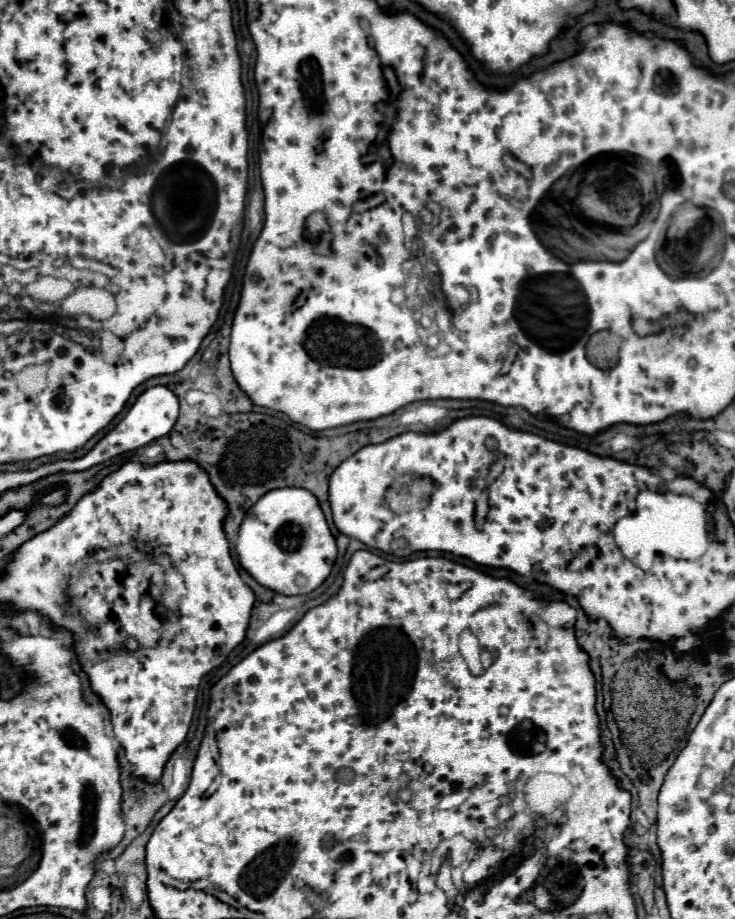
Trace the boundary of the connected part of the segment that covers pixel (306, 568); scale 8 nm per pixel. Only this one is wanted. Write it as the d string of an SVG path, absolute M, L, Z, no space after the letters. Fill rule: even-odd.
M278 488L276 492L264 494L252 506L252 512L248 512L248 516L244 518L244 524L240 526L240 532L238 532L236 554L238 554L240 566L248 570L258 584L278 594L308 594L316 590L332 572L332 566L336 560L336 540L312 492L304 488Z

